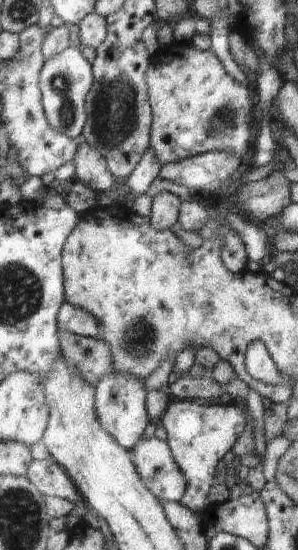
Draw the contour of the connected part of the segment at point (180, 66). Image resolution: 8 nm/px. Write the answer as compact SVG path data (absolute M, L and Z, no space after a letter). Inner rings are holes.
M179 42L160 46L152 55L148 82L155 115L152 148L164 165L208 152L235 152L241 158L247 158L251 144L251 116L258 112L257 97L251 86L239 83L227 72L211 48L201 50L191 43Z

